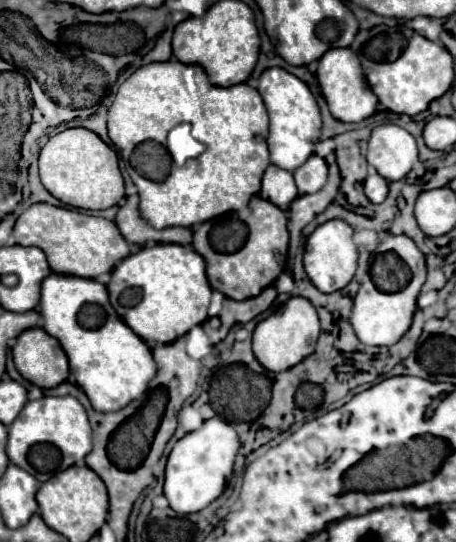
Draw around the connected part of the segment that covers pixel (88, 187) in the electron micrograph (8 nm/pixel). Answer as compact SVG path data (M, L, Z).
M65 129L51 137L39 155L39 177L53 197L79 209L107 209L125 195L117 153L89 129Z

